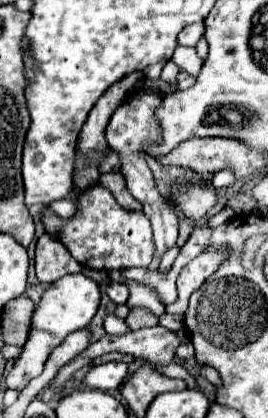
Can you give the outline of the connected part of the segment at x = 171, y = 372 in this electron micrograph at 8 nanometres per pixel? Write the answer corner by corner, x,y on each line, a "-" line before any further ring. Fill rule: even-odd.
173,362
167,366
155,366
155,368
160,373
170,378
182,378
186,382
188,388
193,389
197,387
196,379
184,370
185,368
181,364

